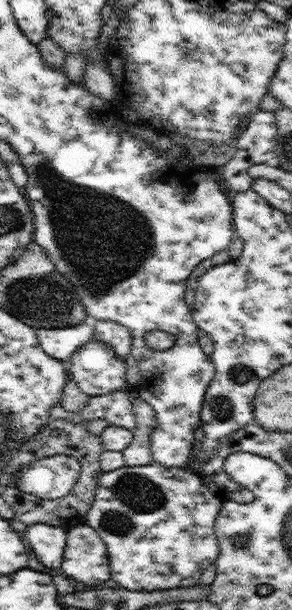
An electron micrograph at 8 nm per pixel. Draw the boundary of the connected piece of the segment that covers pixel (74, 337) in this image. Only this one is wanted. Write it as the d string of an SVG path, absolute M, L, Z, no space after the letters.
M88 320L73 327L43 328L36 330L36 334L47 355L61 360L67 365L72 355L94 337L94 324Z

